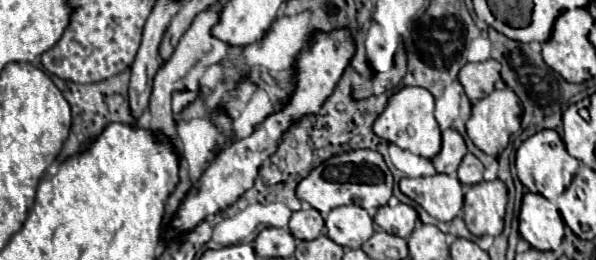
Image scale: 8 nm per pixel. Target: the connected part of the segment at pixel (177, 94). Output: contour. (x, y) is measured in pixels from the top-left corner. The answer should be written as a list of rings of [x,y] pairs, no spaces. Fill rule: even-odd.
[[[174,91],[172,93],[172,111],[180,113],[182,107],[186,107],[188,103],[192,103],[196,99],[196,93],[190,91]]]

